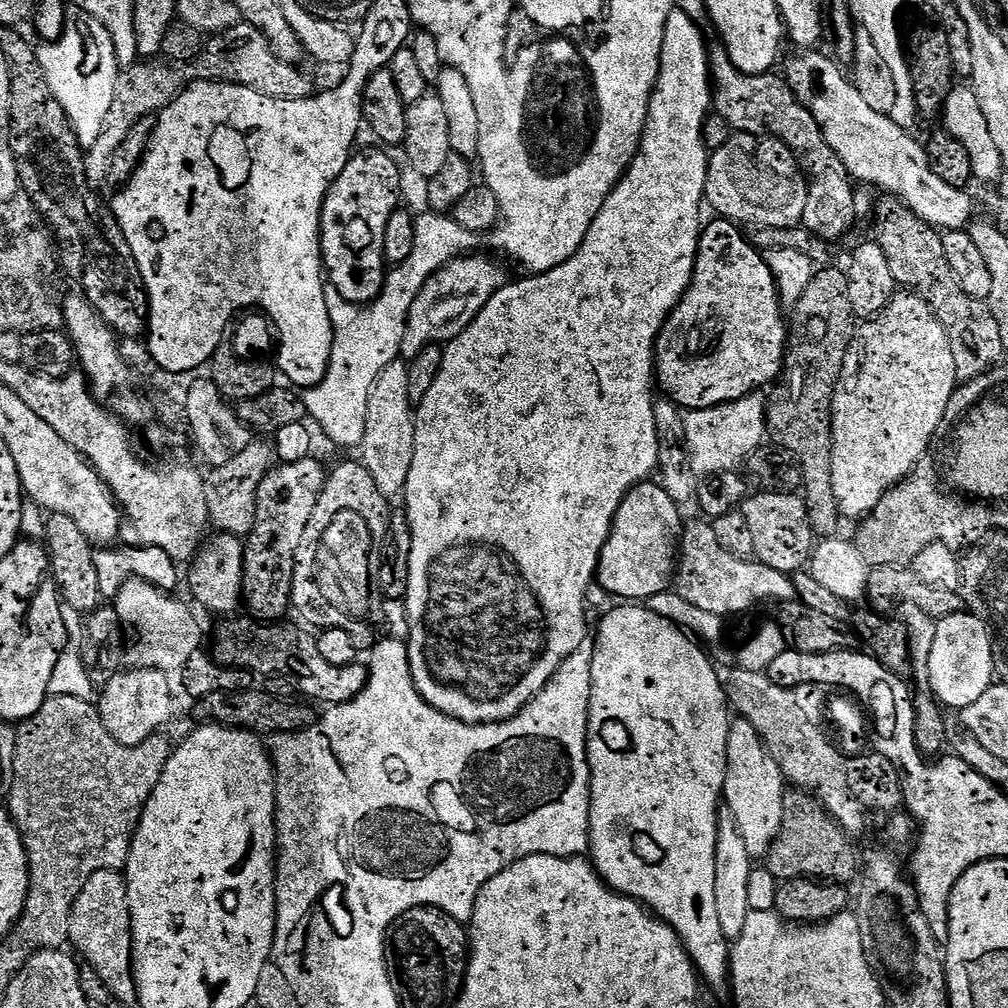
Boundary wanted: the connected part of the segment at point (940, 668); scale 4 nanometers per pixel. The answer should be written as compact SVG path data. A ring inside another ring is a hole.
M967 611L939 621L934 634L934 650L930 650L930 686L941 705L948 710L962 710L978 702L993 683L992 637L987 626Z

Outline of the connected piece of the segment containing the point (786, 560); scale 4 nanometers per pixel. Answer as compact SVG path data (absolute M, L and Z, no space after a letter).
M757 491L749 495L742 505L746 526L754 537L756 560L773 570L795 574L812 559L814 533L808 517L808 506L803 495L794 492Z

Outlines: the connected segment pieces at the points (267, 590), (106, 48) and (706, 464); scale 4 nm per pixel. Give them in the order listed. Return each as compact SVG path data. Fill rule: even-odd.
M309 458L302 462L290 462L289 464L277 463L269 467L268 472L262 478L258 486L258 498L256 499L256 521L252 527L252 533L247 536L244 544L244 594L248 608L253 617L264 622L280 622L292 608L292 579L294 578L294 566L296 565L296 551L302 542L302 534L306 534L306 526L310 526L310 518L314 514L314 506L318 506L318 498L324 489L326 468Z
M88 18L85 21L85 24L80 24L77 28L69 27L61 39L49 43L47 46L37 47L36 56L40 59L42 70L50 82L53 92L56 93L58 102L64 113L68 115L72 128L76 131L76 137L80 139L81 145L91 146L102 130L102 124L106 122L106 116L110 114L110 106L122 75L122 69L120 60L116 57L114 42L109 38L108 28L95 18ZM76 43L96 45L93 48L76 48Z
M757 390L738 398L729 404L719 404L713 408L693 408L683 413L684 446L688 450L688 461L697 477L703 478L710 474L737 471L740 463L747 461L759 450L766 440L766 396Z

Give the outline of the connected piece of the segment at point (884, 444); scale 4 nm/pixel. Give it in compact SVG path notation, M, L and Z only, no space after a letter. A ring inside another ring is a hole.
M897 291L877 316L865 319L857 327L832 403L832 493L841 516L855 522L866 517L890 489L907 478L920 459L929 455L928 447L940 424L945 423L948 404L957 395L956 384L950 338L923 296Z

